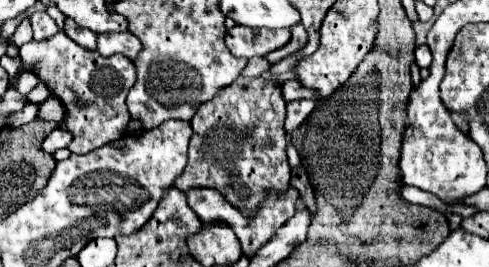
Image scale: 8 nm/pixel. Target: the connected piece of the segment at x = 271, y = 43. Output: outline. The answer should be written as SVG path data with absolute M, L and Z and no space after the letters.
M234 26L224 37L226 48L236 58L266 56L272 50L282 48L290 40L290 30L268 30L268 28L248 28Z

